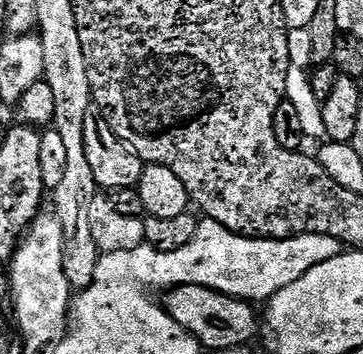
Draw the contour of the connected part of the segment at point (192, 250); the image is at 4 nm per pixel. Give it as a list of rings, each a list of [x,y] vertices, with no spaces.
[[[204,217],[197,222],[194,241],[190,245],[182,245],[182,249],[174,249],[174,253],[162,253],[150,246],[142,246],[127,252],[128,267],[136,274],[140,283],[149,283],[152,287],[202,286],[223,295],[233,295],[235,299],[249,301],[267,301],[278,289],[286,289],[286,285],[294,285],[302,273],[310,273],[314,265],[322,265],[322,261],[330,261],[330,257],[342,254],[340,240],[325,235],[294,235],[291,239],[247,239],[245,235],[236,235],[230,229],[218,225],[218,221]]]

